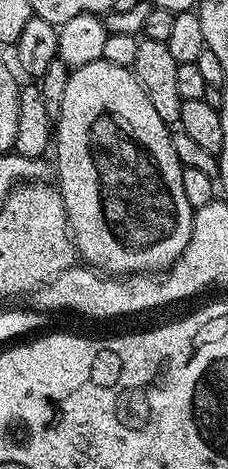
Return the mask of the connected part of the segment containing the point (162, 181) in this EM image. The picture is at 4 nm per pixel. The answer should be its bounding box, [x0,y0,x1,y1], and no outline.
[54,60,193,274]

